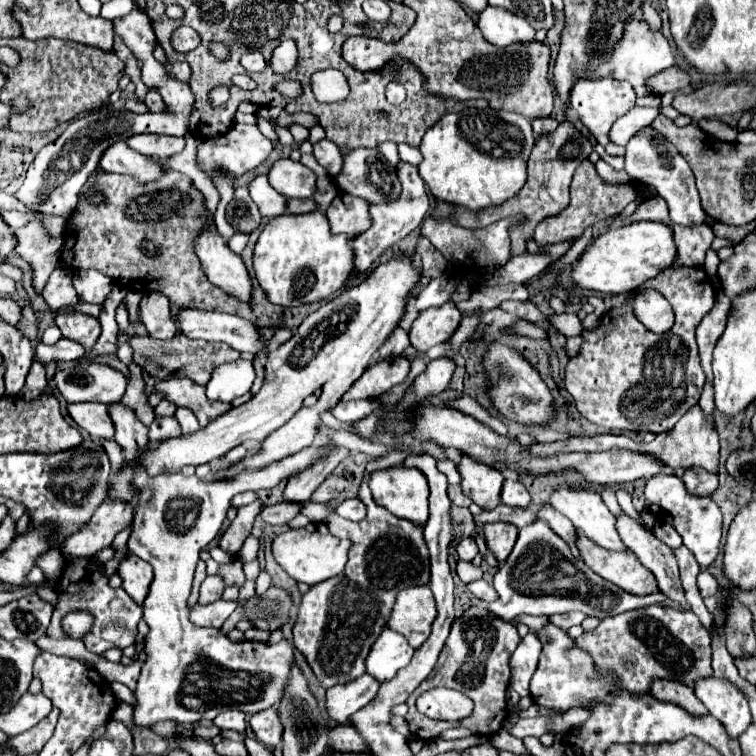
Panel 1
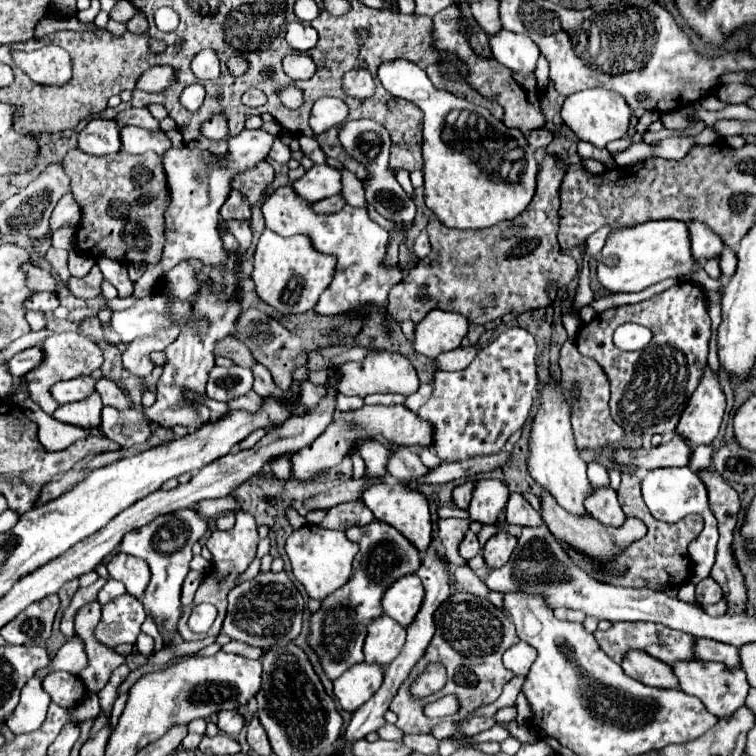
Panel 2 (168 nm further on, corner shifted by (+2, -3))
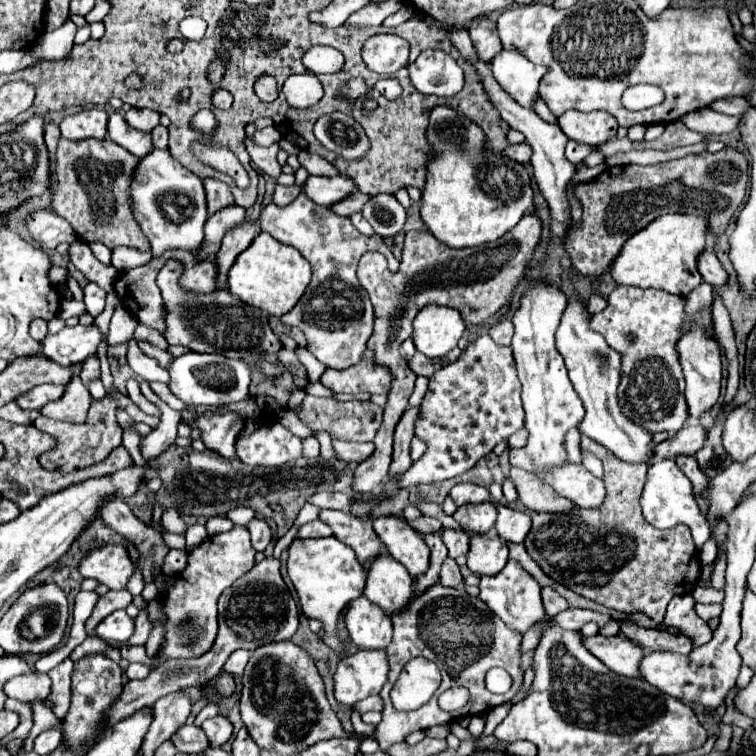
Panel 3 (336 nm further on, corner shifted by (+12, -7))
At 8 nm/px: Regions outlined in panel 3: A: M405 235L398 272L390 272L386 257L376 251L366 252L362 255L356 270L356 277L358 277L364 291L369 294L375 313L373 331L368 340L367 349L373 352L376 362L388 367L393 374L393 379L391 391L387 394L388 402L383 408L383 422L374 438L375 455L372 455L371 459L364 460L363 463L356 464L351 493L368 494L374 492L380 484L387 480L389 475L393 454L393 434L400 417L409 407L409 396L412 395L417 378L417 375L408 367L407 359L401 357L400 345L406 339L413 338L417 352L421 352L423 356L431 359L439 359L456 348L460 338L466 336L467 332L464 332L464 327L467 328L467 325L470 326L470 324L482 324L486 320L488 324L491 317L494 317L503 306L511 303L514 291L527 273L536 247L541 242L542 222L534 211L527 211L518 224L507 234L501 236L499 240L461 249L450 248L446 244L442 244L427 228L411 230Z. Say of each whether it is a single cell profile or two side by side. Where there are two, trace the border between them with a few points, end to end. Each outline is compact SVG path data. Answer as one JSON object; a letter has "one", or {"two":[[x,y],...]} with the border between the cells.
{"A":{"two":[[466,325],[460,313],[453,307],[443,304],[426,304],[413,318],[412,337]]}}

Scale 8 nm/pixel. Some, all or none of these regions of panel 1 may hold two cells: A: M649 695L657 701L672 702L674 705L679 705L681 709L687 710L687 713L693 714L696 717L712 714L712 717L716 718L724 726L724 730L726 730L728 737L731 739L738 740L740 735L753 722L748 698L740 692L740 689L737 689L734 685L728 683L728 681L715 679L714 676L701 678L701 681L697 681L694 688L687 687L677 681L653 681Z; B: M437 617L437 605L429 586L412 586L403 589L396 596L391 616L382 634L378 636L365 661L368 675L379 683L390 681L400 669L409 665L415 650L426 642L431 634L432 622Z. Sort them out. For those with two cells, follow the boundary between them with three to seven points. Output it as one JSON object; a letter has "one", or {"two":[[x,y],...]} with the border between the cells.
{"A":{"two":[[693,688],[693,693],[708,713]]},"B":{"two":[[387,626],[399,632],[414,650]]}}

